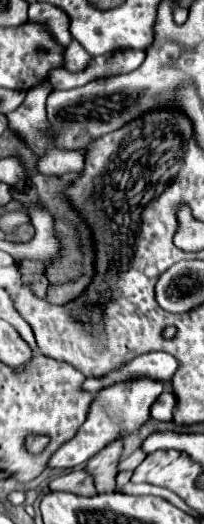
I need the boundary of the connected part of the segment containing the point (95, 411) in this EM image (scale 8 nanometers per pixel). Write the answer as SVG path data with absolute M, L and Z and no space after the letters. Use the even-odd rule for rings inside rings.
M139 377L139 379L121 381L121 383L115 383L115 385L101 389L95 395L95 401L91 405L87 421L79 427L79 431L73 439L65 441L65 445L61 445L49 457L47 467L49 469L73 469L73 467L85 463L89 457L93 457L93 453L99 453L113 439L139 429L149 419L149 409L153 405L153 401L165 391L165 387L167 387L167 383L163 383L163 381Z

